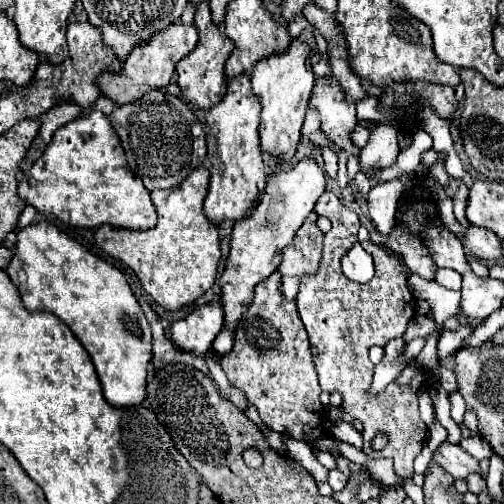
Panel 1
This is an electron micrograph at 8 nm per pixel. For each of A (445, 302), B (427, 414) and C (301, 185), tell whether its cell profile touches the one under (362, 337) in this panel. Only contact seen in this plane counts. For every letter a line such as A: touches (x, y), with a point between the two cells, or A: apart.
A: touches (411, 289)
B: touches (418, 407)
C: touches (317, 200)

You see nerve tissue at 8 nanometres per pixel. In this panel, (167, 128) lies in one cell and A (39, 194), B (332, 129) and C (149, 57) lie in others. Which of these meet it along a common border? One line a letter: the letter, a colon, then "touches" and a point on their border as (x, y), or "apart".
A: touches (125, 156)
B: apart
C: touches (130, 100)

